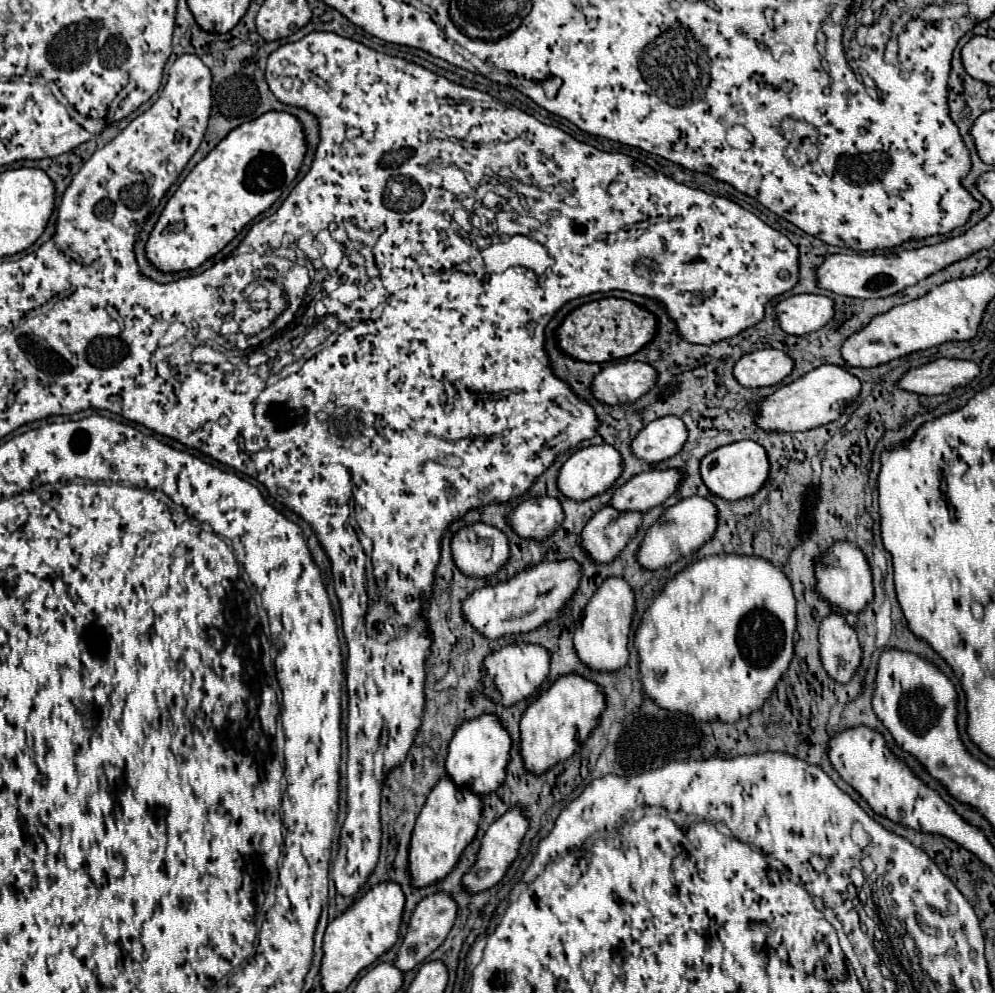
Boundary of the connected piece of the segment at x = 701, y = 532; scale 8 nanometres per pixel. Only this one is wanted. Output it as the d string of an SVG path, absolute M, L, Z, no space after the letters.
M688 497L678 501L676 505L664 509L664 513L652 523L652 527L646 531L640 547L636 549L636 561L642 569L656 571L660 567L668 567L680 557L686 557L694 551L698 551L716 531L716 507L704 499L704 497Z

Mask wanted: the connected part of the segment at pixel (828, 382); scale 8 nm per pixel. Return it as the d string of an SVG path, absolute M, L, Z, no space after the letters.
M820 365L814 371L802 375L800 379L780 387L756 409L756 427L766 433L796 433L808 431L830 421L836 421L842 413L842 407L856 399L860 393L860 379L850 375L840 365Z

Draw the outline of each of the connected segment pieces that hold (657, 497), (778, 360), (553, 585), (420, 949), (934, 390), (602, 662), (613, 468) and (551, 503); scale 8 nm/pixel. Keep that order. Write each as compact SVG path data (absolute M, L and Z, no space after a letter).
M678 469L640 473L618 487L608 505L616 511L648 511L656 505L662 505L674 493L678 481Z
M760 349L734 363L734 379L742 387L766 387L780 383L792 371L792 359L778 349Z
M542 561L504 583L486 585L470 593L462 601L462 619L486 639L528 633L558 615L558 609L562 609L562 605L566 605L566 601L574 595L578 581L580 567L576 561Z
M436 893L436 895L424 897L424 899L416 905L416 909L414 909L414 913L412 913L412 917L410 917L408 933L406 933L402 945L400 945L400 951L398 951L398 955L396 955L394 965L396 965L400 971L406 973L406 971L414 969L418 963L422 963L434 949L438 949L438 947L444 943L444 939L448 937L448 933L450 933L450 929L452 929L454 919L456 919L456 903L452 901L450 895L446 895L446 893Z
M936 359L932 363L908 369L900 379L898 387L918 395L950 393L956 387L970 383L978 375L978 365L962 359Z
M620 577L606 579L584 607L584 617L574 629L574 651L578 659L594 671L616 671L628 661L628 631L634 613L634 593Z
M590 445L572 453L566 459L566 463L560 467L558 491L568 499L586 501L598 493L604 493L608 487L612 487L612 483L618 479L618 473L622 473L620 453L610 445Z
M554 497L526 499L508 515L510 527L518 537L526 539L548 537L558 529L558 521L562 521L562 507Z

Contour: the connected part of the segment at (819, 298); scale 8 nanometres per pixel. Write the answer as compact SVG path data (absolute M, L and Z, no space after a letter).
M792 295L778 301L774 313L784 333L800 337L824 327L834 315L834 307L824 295Z

